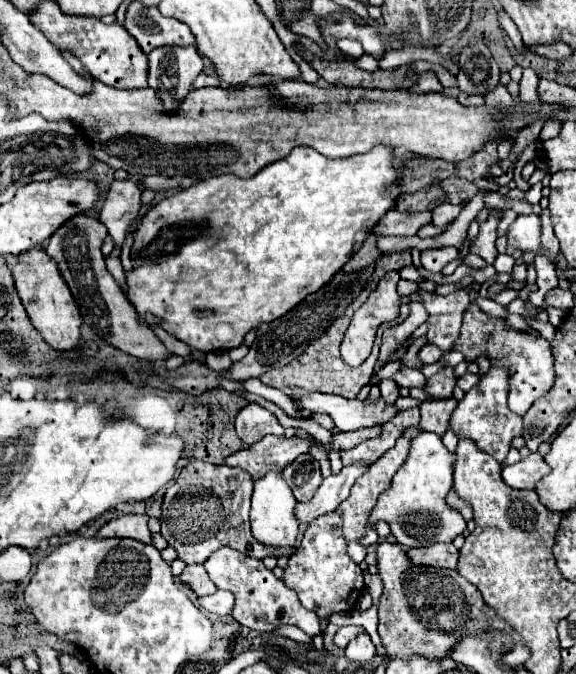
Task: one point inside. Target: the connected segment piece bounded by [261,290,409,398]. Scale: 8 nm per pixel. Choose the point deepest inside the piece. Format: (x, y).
(320, 368)

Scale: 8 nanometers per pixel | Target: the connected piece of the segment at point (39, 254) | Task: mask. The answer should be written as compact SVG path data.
M29 250L25 252L17 264L11 266L13 278L15 278L15 288L19 292L19 298L33 322L33 326L41 332L43 340L53 346L59 352L65 350L73 350L79 340L81 340L81 314L79 308L71 296L71 292L67 290L65 280L61 278L57 264L45 254L45 250Z

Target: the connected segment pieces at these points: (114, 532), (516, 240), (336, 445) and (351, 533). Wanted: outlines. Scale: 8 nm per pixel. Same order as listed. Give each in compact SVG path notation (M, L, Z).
M125 514L109 524L105 524L99 532L99 538L133 538L143 544L151 544L151 532L147 528L145 514Z
M537 214L519 216L519 218L511 224L507 238L509 238L509 248L507 248L507 254L515 254L517 250L519 250L519 252L531 250L531 252L535 252L535 254L547 254L547 256L551 258L549 250L543 250L543 248L539 246L539 238L541 238L541 220L539 220L539 216L537 216Z
M381 426L363 428L363 430L357 430L357 432L335 432L329 446L323 446L321 442L317 442L317 444L325 452L331 452L331 450L349 450L349 448L355 448L359 442L365 442L367 438L377 438L379 434L381 434Z
M418 426L407 429L401 435L401 438L397 440L397 444L395 444L391 450L387 450L387 452L371 466L371 470L367 470L367 474L363 474L363 476L357 478L355 486L351 488L349 500L345 500L345 502L339 506L339 510L343 510L343 520L345 520L345 524L343 524L343 536L347 538L347 541L358 541L360 538L363 538L365 528L367 528L367 518L369 518L369 514L371 514L371 510L373 510L379 494L381 494L383 490L387 490L387 486L391 484L393 474L395 474L395 472L401 468L401 464L405 462L407 452L409 452L409 440L411 440L413 436L417 436L417 434L421 434L421 432L422 430Z

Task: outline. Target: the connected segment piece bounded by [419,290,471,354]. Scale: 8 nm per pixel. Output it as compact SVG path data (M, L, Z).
M457 290L447 296L419 292L423 296L423 304L429 312L429 332L427 338L431 344L439 346L443 354L451 352L455 340L459 338L463 310L469 306L471 298L467 290Z

